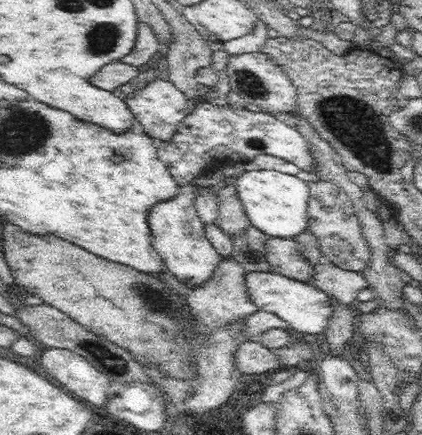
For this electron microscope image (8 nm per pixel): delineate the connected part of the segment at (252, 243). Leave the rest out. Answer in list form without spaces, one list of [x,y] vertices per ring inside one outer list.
[[[253,225],[240,234],[230,235],[232,239],[232,255],[246,272],[270,271],[269,262],[266,260],[265,246],[270,238],[266,233]]]

